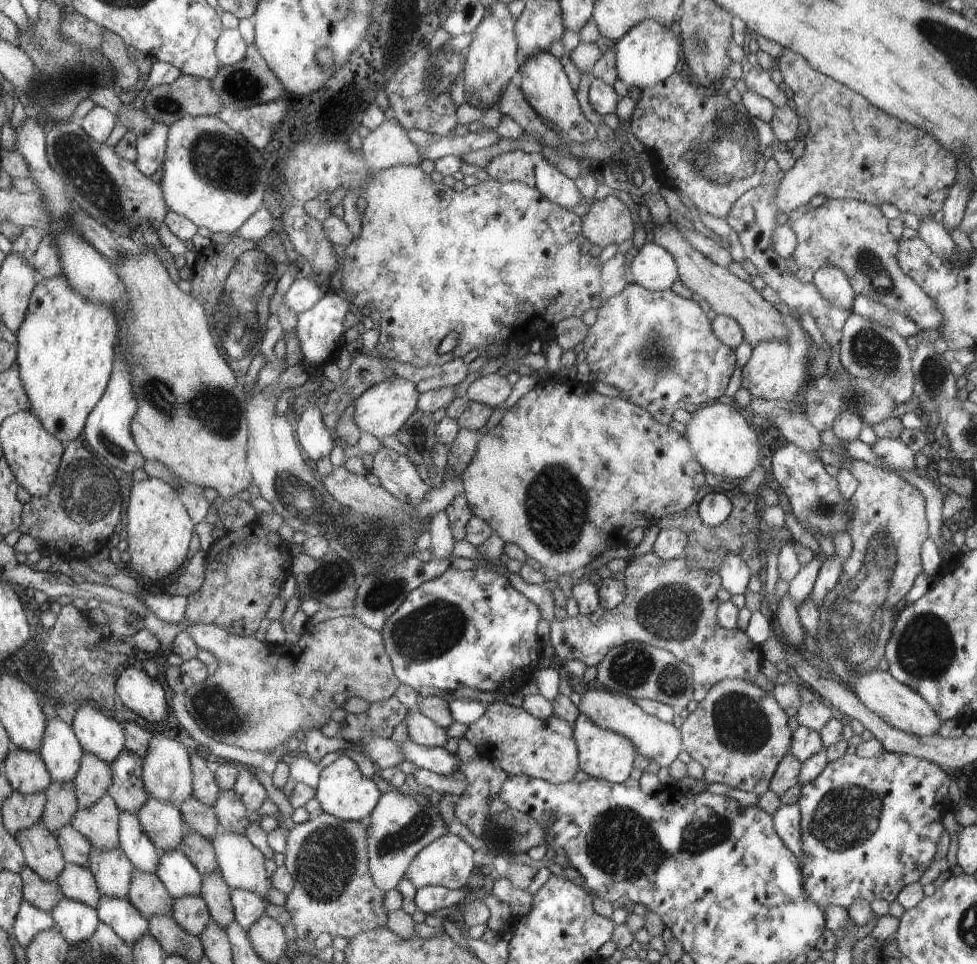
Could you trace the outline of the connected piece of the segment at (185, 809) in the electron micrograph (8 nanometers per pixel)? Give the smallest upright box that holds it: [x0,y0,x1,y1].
[179,796,220,842]

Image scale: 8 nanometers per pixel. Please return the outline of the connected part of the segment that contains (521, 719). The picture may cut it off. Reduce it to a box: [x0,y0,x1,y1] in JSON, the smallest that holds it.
[462,702,581,785]

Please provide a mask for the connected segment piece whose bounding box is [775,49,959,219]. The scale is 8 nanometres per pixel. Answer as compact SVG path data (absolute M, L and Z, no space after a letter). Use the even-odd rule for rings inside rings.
M784 49L778 58L777 64L783 81L794 92L791 106L799 116L806 118L810 125L805 136L806 152L797 158L794 167L785 172L784 178L778 182L775 204L779 213L790 214L796 211L796 208L808 204L815 196L825 196L827 200L855 199L878 207L892 204L900 211L901 216L910 213L918 219L933 216L943 209L950 188L955 184L959 166L954 156L945 152L929 132L918 130L882 109L875 108L871 101L849 89L847 85L840 84L812 68L799 53Z

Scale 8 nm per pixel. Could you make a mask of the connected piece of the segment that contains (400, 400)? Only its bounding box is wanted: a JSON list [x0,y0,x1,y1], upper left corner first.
[353,377,421,440]

